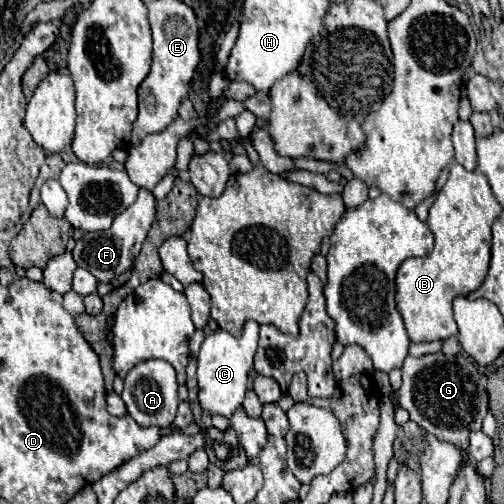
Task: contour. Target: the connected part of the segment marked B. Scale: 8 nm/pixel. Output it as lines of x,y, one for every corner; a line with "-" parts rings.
462,164
450,166
450,176
430,206
428,228
436,244
434,250
420,258
408,258
396,274
396,306
404,318
412,342
450,338
458,332
452,300
476,290
490,264
490,228
500,216
500,202
494,198
488,178
480,172
470,172

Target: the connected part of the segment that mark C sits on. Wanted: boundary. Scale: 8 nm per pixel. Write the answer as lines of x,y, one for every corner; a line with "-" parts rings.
256,320
244,322
242,334
232,336
226,330
216,330
206,336
198,354
198,400
204,412
222,414
226,418
242,404
246,394
248,372
254,362
254,354
258,348
258,330
260,324

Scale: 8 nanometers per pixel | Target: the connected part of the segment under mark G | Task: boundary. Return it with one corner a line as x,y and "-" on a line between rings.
442,352
420,358
408,356
402,366
402,386
392,394
396,396
398,406
410,414
412,422
420,424
426,432
432,432
438,440
460,448
462,454
468,452
470,432
480,430
484,416
488,414
484,374
466,352
460,352
452,360
444,360

